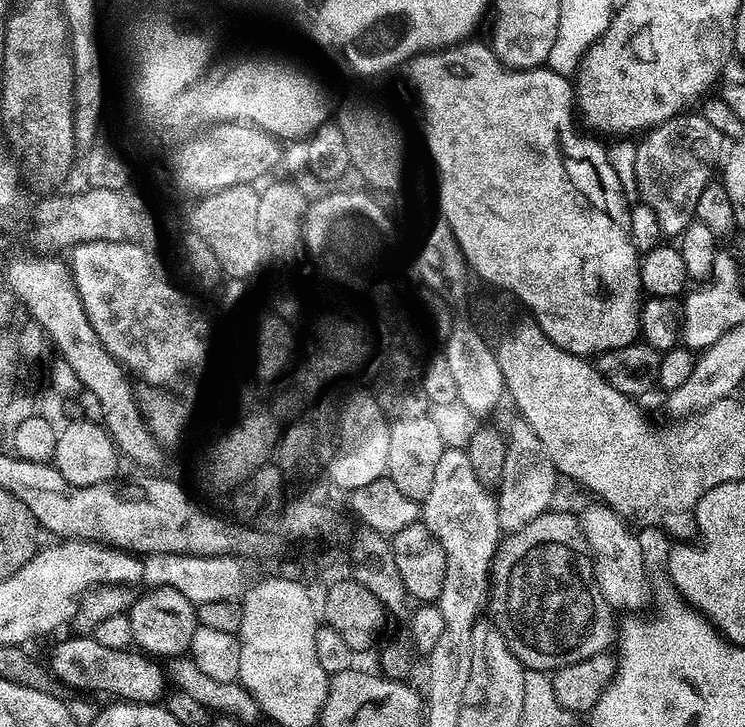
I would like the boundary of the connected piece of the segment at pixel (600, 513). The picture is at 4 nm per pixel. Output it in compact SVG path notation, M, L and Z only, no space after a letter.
M592 503L596 504L579 513L578 519L584 539L588 541L588 550L592 553L592 573L596 576L596 585L609 608L632 608L644 596L646 565L639 535L607 504Z

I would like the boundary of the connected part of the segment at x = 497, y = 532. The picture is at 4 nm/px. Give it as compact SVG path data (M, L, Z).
M448 446L438 458L433 489L422 502L422 514L428 529L438 538L447 558L448 568L443 579L442 594L436 601L442 614L443 627L454 630L473 628L487 601L491 564L502 538L496 499L474 474L467 451L463 447Z

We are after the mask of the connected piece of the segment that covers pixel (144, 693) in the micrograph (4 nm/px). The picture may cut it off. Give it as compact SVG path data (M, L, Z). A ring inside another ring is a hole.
M80 634L84 636L72 636L69 640L64 640L60 645L57 646L56 649L52 652L52 664L50 663L50 671L52 675L57 676L62 682L66 682L68 684L69 689L75 690L76 688L80 692L101 692L104 696L112 696L108 698L115 698L120 702L127 702L130 704L160 704L161 701L165 699L166 691L164 692L164 687L167 689L169 687L170 681L166 675L165 669L163 667L160 668L155 659L153 657L139 651L139 650L129 650L123 648L122 650L110 650L106 646L101 646L99 642L94 642L91 638L91 635L88 634Z

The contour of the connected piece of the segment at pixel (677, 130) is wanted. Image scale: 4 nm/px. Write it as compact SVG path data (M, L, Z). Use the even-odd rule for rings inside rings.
M683 112L674 118L667 119L654 129L649 129L643 137L644 141L637 143L637 161L635 163L635 180L637 193L643 203L651 206L658 217L665 237L679 237L685 231L687 225L692 223L695 217L699 195L706 186L713 181L714 170L719 167L721 158L726 148L726 137L720 130L707 122L699 113Z

